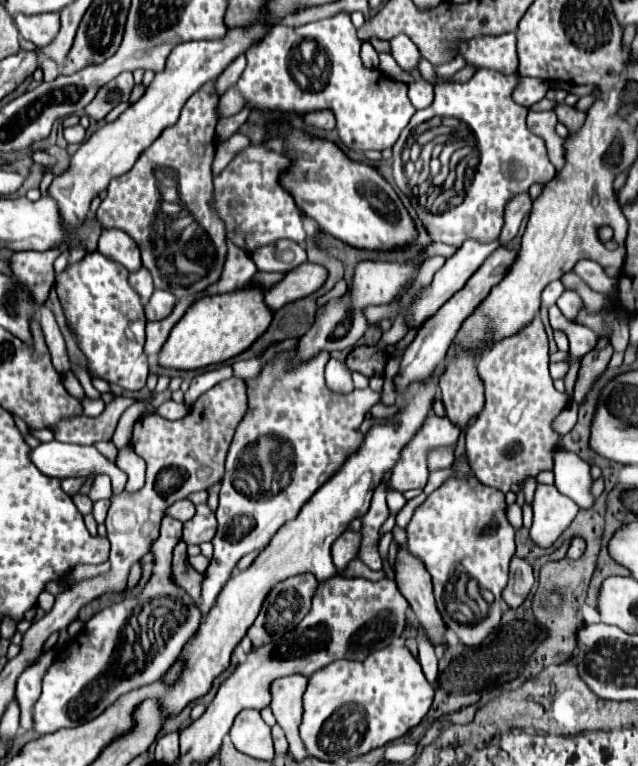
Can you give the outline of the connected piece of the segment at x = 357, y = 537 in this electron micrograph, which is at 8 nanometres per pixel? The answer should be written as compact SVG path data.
M346 531L338 541L332 545L332 559L336 565L336 575L342 575L352 559L356 559L358 549L362 543L360 531Z

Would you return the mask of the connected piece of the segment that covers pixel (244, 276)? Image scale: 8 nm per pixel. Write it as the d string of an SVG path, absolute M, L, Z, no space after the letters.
M228 241L228 257L224 265L224 273L216 285L210 285L208 289L218 289L218 293L230 293L242 287L250 277L256 273L256 265L248 253L242 253L234 249Z

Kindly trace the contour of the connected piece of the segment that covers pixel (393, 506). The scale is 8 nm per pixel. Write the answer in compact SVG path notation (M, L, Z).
M388 493L388 507L390 507L390 513L392 515L398 515L398 511L402 509L406 505L406 499L404 499L404 495L400 495L400 493Z

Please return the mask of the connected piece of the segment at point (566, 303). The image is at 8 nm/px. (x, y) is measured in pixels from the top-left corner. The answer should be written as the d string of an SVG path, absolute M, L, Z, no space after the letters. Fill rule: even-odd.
M565 290L556 304L567 319L573 320L582 308L583 302L578 294Z

